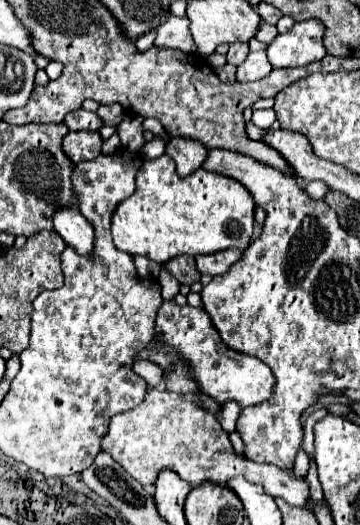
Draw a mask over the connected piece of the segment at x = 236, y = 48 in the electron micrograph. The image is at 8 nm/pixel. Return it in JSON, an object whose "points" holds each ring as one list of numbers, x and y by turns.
{"points":[[241,42,239,44,231,44,229,52,227,52,227,62,239,66,247,58,247,54,249,54,249,44,241,44]]}

